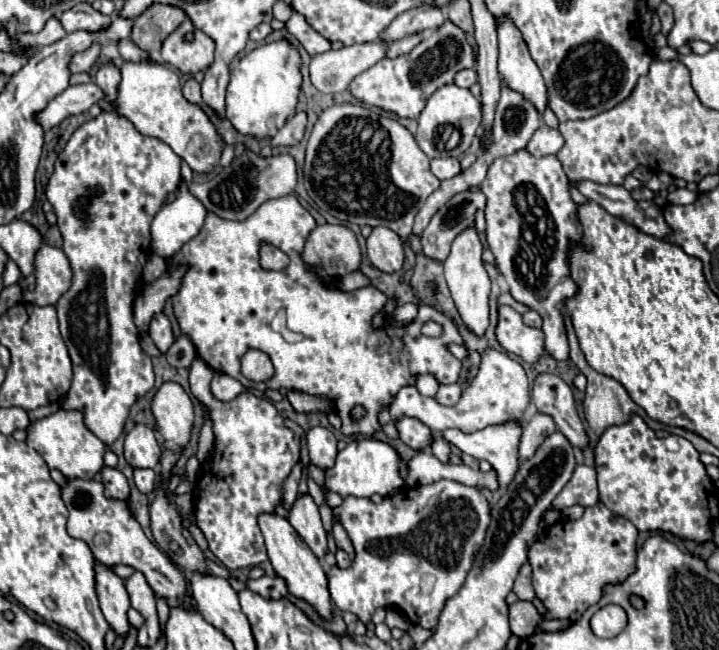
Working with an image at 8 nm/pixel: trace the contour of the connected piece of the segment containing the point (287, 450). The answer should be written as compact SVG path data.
M196 360L189 368L189 385L193 396L204 402L210 412L212 412L212 422L214 422L214 450L208 460L200 464L200 480L196 482L194 488L194 518L196 526L202 530L202 534L208 540L208 546L212 554L228 568L228 570L238 570L238 568L254 568L262 562L268 560L266 554L266 544L262 538L262 532L258 528L258 516L264 512L276 512L276 506L282 506L282 482L290 476L292 466L300 458L300 438L294 434L290 428L284 426L282 416L278 410L264 398L258 398L254 394L242 392L230 402L223 402L212 398L210 394L210 383L214 376L214 370L204 364L204 360Z

